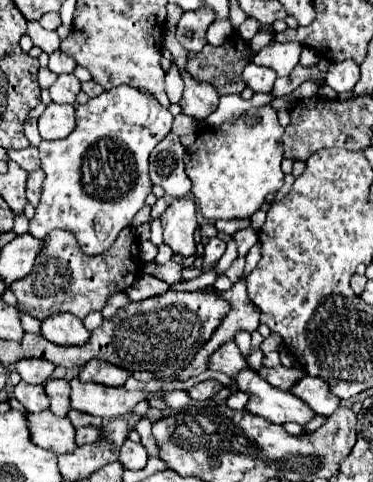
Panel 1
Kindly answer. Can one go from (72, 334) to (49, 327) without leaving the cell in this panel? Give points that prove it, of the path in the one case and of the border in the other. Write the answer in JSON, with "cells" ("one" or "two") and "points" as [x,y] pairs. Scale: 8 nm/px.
{"cells":"one","points":[[65,327]]}

